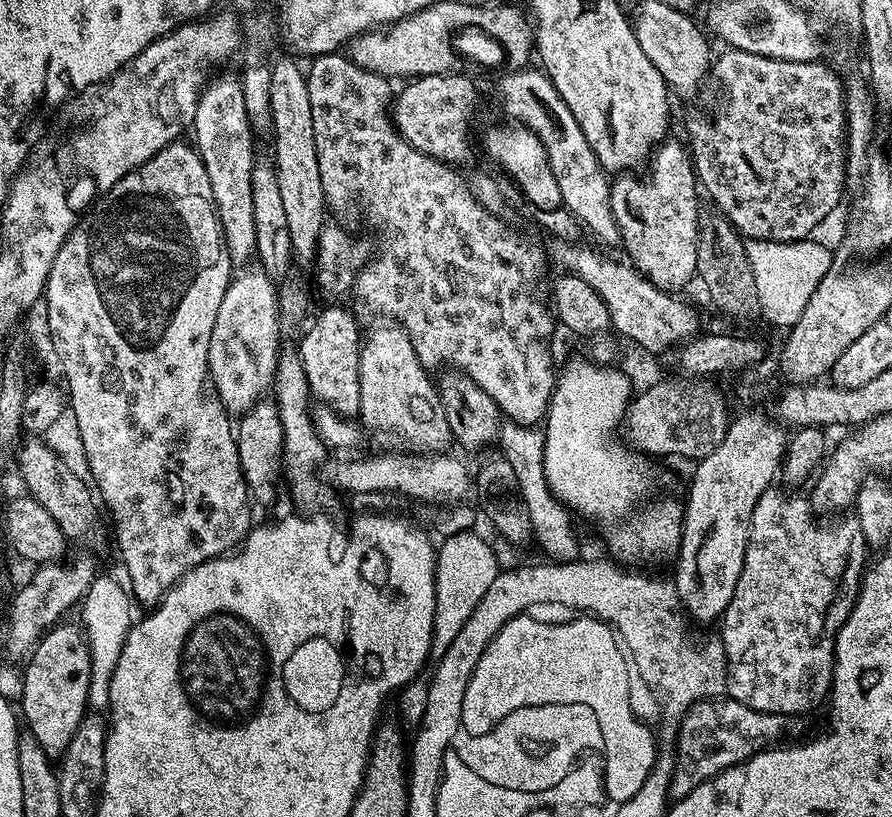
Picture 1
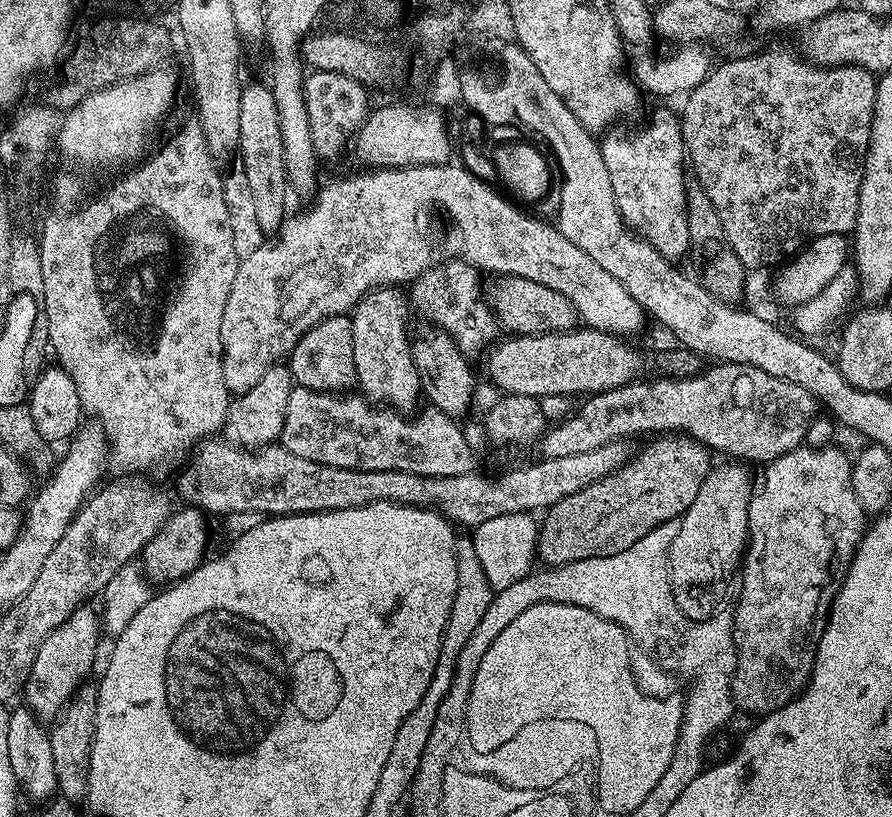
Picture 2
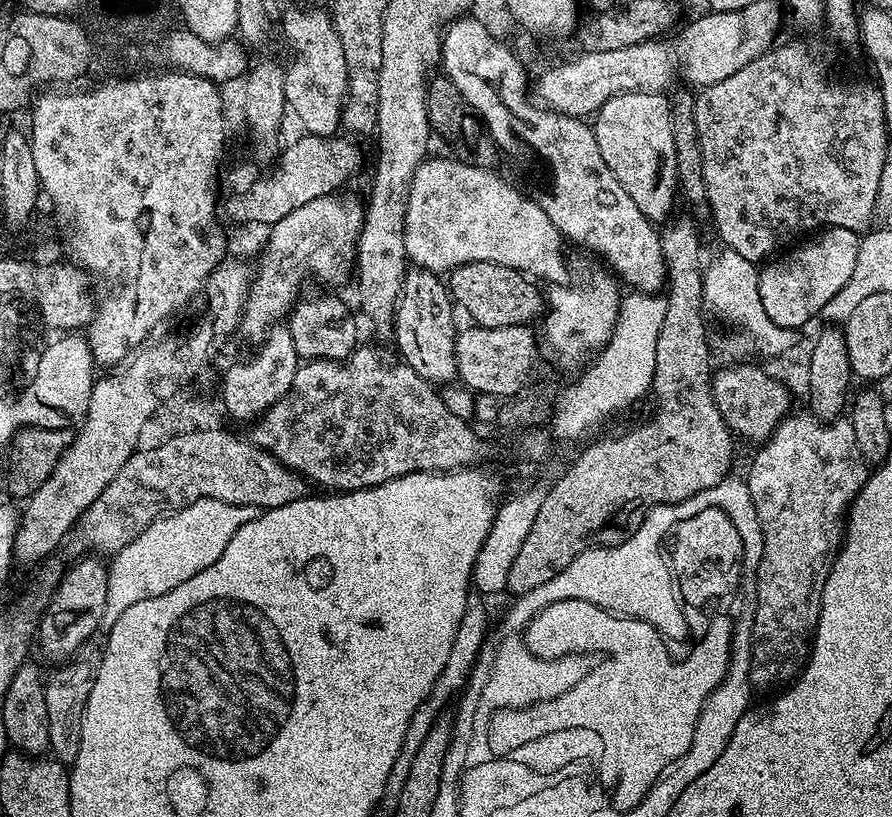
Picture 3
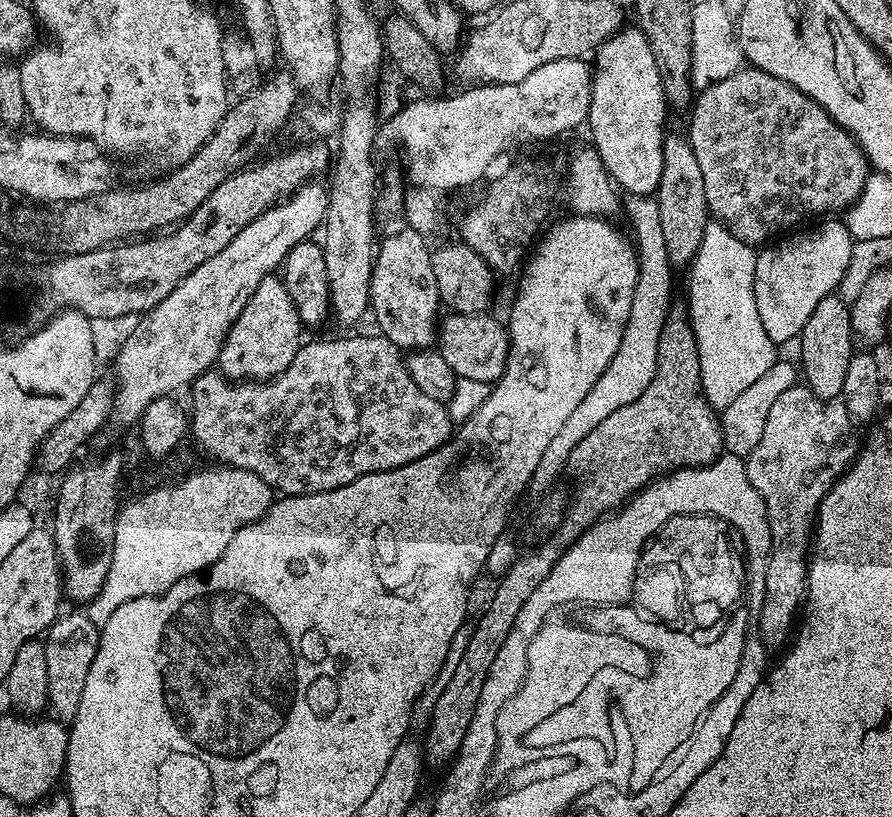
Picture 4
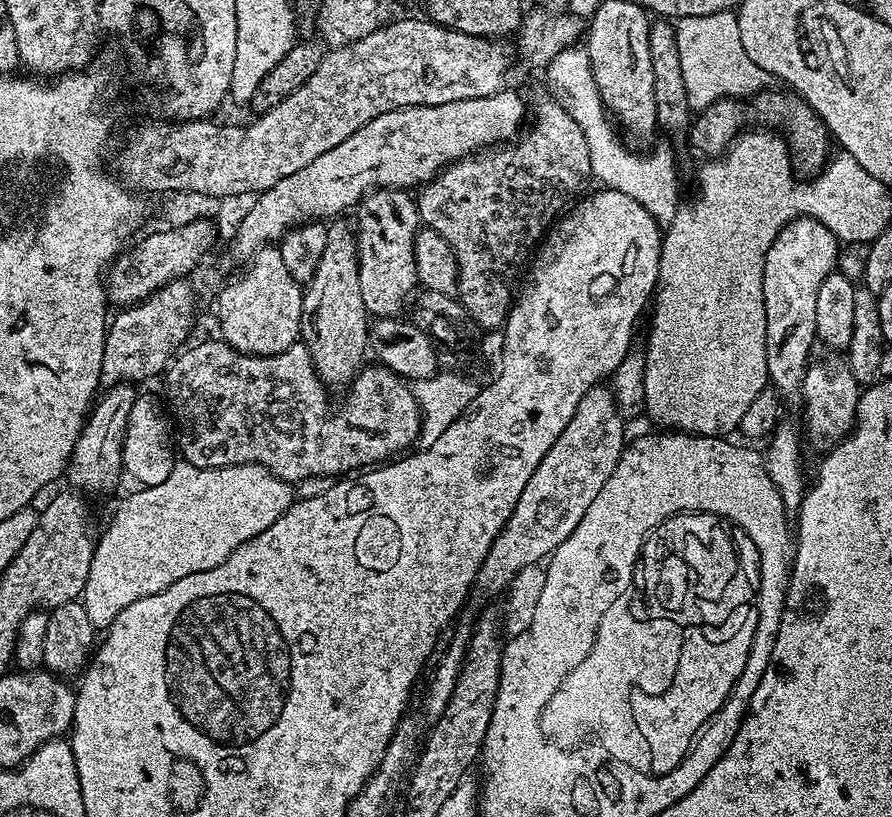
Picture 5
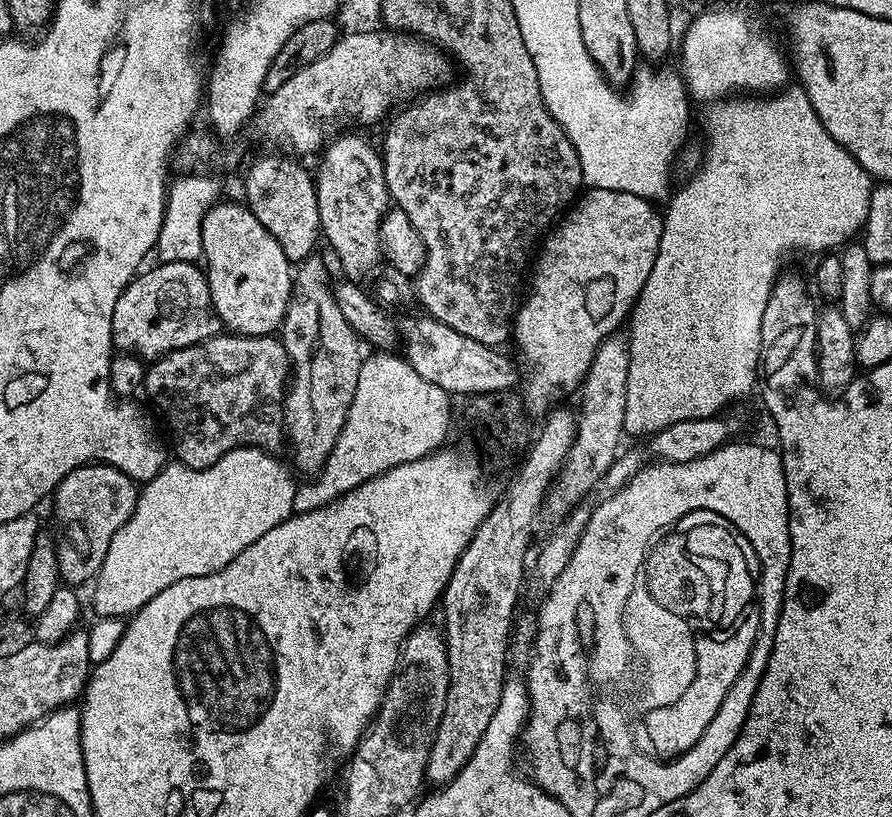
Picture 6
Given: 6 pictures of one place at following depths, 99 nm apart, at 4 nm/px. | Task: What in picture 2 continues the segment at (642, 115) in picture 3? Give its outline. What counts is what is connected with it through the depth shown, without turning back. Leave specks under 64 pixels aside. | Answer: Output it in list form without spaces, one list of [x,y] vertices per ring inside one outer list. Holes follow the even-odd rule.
[[[660,108],[641,128],[624,128],[621,132],[609,131],[605,140],[599,141],[602,162],[606,164],[606,170],[612,179],[612,189],[616,205],[620,211],[620,217],[625,225],[631,228],[637,236],[641,236],[654,250],[658,250],[668,260],[679,261],[683,252],[690,248],[688,238],[688,223],[686,222],[686,202],[688,201],[688,189],[684,180],[684,168],[686,172],[686,153],[684,139],[680,134],[680,121],[675,111],[668,108]]]

